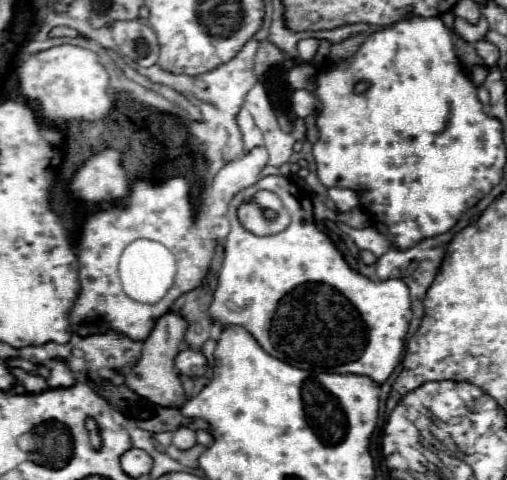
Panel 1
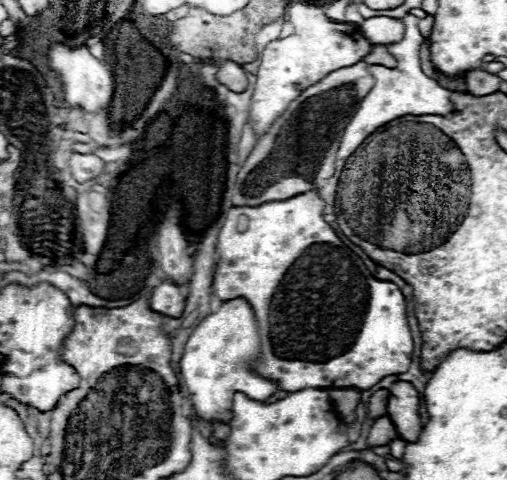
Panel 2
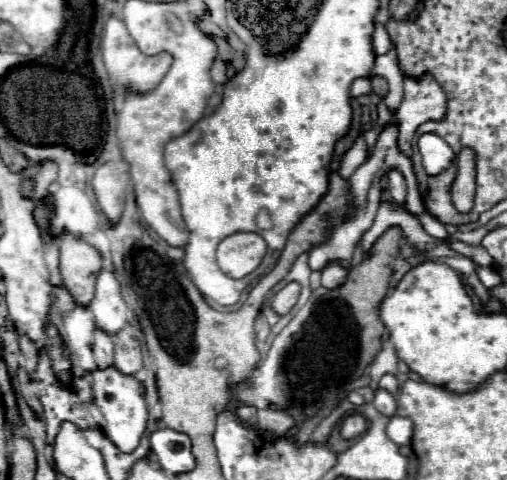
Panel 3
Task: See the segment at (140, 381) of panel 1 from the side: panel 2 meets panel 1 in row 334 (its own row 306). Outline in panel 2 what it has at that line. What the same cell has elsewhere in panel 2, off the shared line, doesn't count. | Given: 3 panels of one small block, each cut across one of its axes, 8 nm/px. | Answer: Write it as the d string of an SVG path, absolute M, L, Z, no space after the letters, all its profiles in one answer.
M162 282L160 286L156 286L150 296L150 308L158 314L180 318L184 310L184 296L180 286L172 282Z

